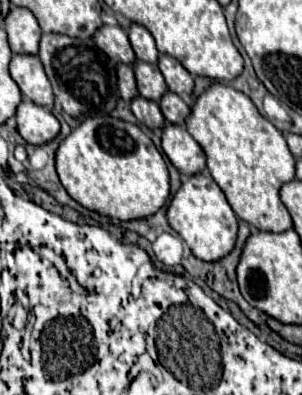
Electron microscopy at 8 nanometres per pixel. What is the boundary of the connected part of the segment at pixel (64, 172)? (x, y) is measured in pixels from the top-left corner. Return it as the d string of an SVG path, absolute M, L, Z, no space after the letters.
M87 117L57 149L57 171L65 191L83 207L111 219L133 221L155 215L169 199L169 171L153 141L133 123Z

